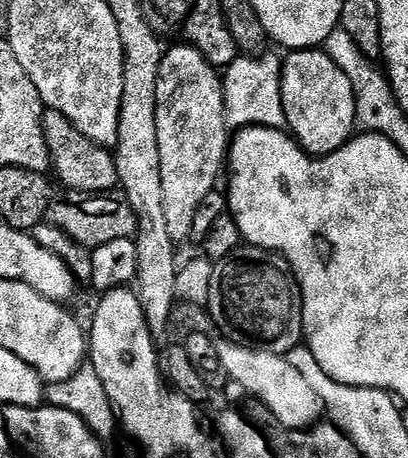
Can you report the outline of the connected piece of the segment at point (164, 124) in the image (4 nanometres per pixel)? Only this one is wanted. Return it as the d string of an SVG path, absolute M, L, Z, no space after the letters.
M181 44L165 51L160 64L160 80L156 84L156 140L159 140L161 180L164 191L164 216L167 229L176 244L189 241L196 212L209 194L224 168L229 149L228 123L225 110L223 79L219 71L195 46Z

